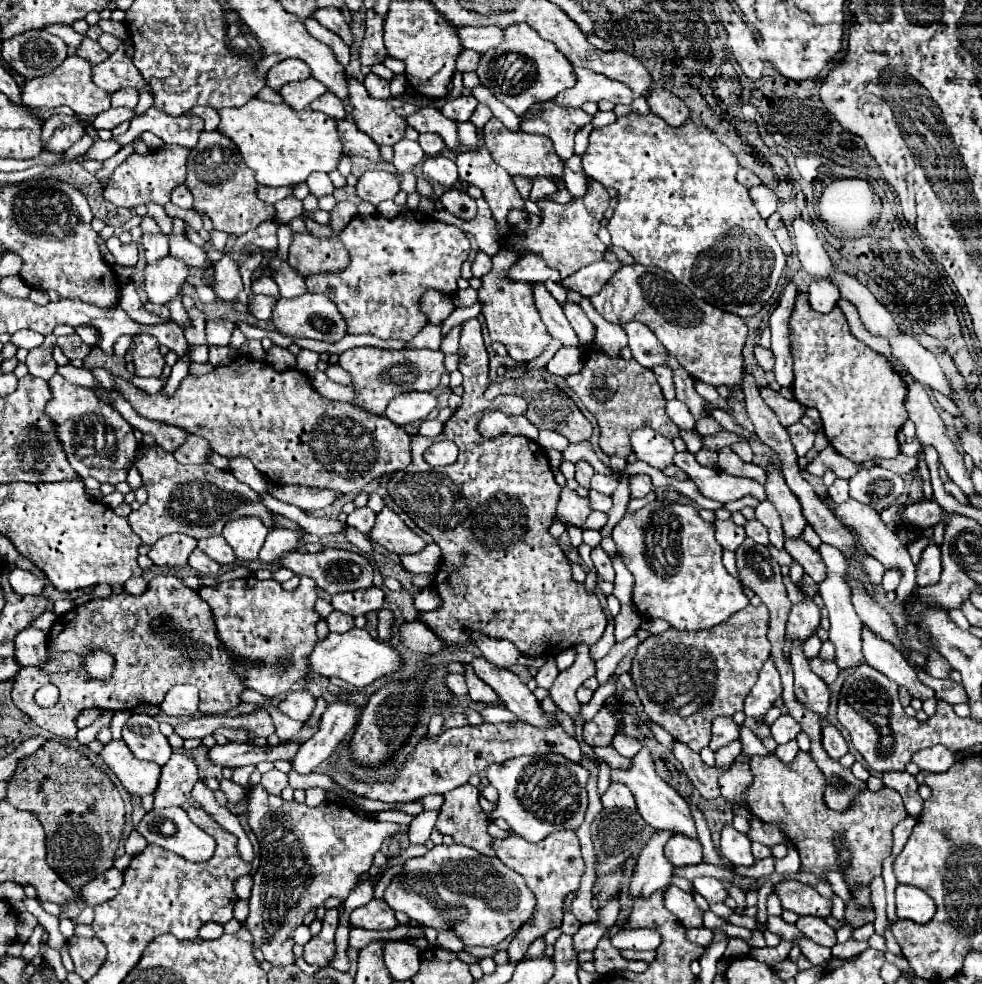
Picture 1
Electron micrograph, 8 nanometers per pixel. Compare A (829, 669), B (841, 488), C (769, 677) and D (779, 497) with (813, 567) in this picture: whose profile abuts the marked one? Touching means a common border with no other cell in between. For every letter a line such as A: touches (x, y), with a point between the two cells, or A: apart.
A: apart
B: apart
C: apart
D: touches (792, 537)

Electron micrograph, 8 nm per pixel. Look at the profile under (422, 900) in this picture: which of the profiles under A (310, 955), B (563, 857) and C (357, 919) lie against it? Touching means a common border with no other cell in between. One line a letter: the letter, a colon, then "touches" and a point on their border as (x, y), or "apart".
A: apart
B: touches (525, 883)
C: touches (389, 905)

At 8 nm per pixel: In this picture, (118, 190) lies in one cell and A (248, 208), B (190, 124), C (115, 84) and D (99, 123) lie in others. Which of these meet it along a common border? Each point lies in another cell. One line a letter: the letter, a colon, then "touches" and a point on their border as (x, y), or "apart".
A: touches (186, 166)
B: touches (177, 146)
C: apart
D: apart

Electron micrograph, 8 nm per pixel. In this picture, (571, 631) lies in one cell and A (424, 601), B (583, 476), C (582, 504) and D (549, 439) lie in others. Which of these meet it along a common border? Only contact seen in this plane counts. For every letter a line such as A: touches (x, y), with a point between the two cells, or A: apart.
A: touches (440, 601)
B: apart
C: touches (557, 503)
D: touches (540, 446)

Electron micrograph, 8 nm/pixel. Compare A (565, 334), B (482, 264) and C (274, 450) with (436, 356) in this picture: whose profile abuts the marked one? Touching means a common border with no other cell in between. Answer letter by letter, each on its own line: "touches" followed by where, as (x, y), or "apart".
A: apart
B: apart
C: touches (367, 410)

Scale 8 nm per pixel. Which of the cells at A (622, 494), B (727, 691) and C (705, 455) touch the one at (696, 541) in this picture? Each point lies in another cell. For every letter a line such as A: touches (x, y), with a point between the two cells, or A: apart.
A: touches (618, 523)
B: touches (708, 627)
C: apart

